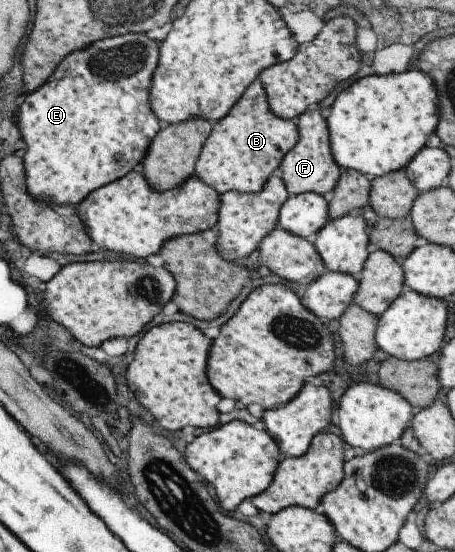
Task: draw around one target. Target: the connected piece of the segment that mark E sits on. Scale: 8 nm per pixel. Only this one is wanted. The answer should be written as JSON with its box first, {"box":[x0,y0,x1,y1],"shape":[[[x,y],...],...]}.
{"box":[16,33,162,205],"shape":[[[126,33],[124,35],[112,36],[106,40],[97,40],[82,50],[71,52],[60,64],[58,68],[52,72],[52,76],[37,88],[34,92],[28,94],[26,101],[19,108],[16,118],[19,130],[22,134],[22,140],[26,142],[26,153],[23,156],[24,172],[26,172],[26,186],[28,186],[28,194],[45,204],[58,205],[77,205],[97,188],[106,186],[134,170],[134,166],[143,162],[150,143],[154,137],[160,132],[162,122],[156,118],[156,114],[152,112],[150,106],[150,82],[152,82],[152,74],[158,66],[158,58],[160,58],[160,43],[150,39],[145,33]]]}

